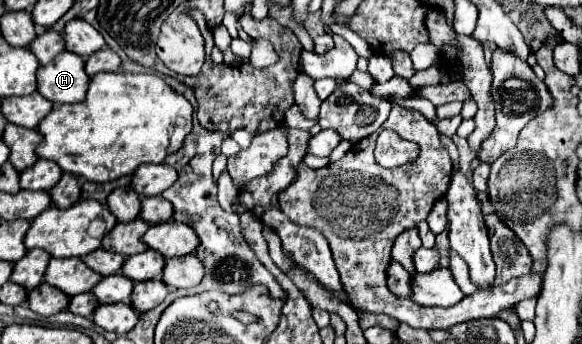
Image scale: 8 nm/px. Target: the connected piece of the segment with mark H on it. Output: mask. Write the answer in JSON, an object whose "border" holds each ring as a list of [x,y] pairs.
{"border":[[[59,53],[51,63],[41,65],[37,69],[37,93],[41,93],[45,99],[53,101],[53,103],[79,103],[85,97],[87,85],[89,85],[89,77],[83,69],[85,61],[79,55],[73,53]]]}

